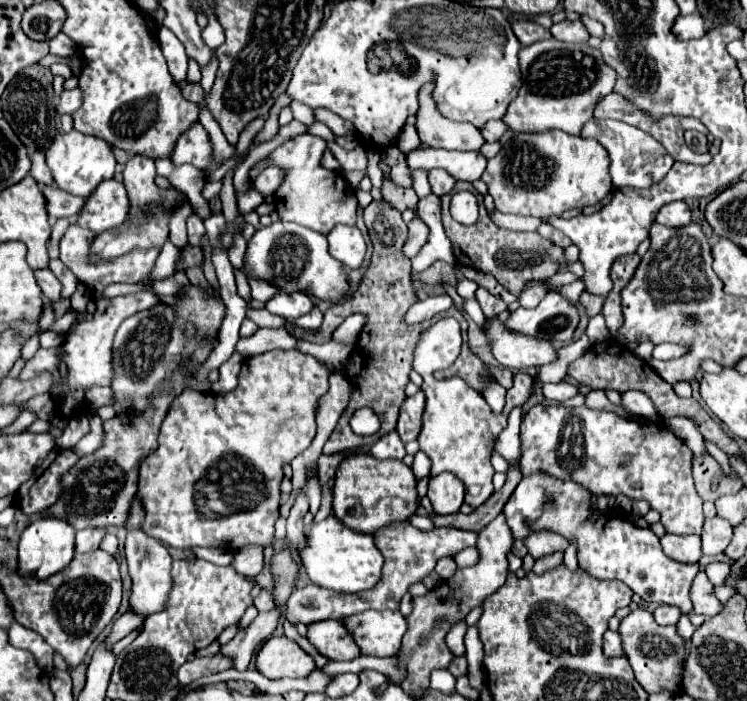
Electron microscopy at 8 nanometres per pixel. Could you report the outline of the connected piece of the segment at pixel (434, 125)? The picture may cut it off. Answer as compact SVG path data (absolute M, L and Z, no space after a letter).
M426 84L420 90L420 110L416 114L416 130L420 140L432 148L446 148L446 150L480 150L486 142L478 128L468 122L454 122L444 118L432 98L432 84Z

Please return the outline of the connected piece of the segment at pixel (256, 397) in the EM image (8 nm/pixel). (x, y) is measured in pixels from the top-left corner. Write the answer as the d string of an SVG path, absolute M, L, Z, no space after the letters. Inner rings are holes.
M270 350L252 358L246 358L240 370L240 378L238 378L238 386L234 392L216 396L214 392L208 394L200 394L200 392L192 392L192 390L184 390L182 394L178 394L172 400L172 406L168 408L168 414L162 422L160 428L160 436L158 436L158 448L156 452L152 452L140 466L140 484L138 484L138 500L142 502L144 508L144 532L148 532L148 536L154 536L156 540L160 540L162 544L168 544L172 548L194 548L194 546L204 546L204 548L223 548L228 551L236 551L244 546L272 546L274 540L274 524L278 520L278 506L280 506L280 480L282 480L282 464L284 462L292 462L300 452L304 452L316 434L316 402L322 394L326 394L328 390L328 376L330 372L312 356L308 354L300 354L296 350L292 352L284 352L284 350ZM198 502L222 502L222 514L220 516L208 516L198 508Z

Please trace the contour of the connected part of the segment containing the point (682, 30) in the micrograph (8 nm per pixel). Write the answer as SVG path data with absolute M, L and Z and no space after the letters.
M694 12L690 16L678 16L676 24L674 24L674 34L680 40L692 40L692 38L700 38L706 34L704 30L704 18Z

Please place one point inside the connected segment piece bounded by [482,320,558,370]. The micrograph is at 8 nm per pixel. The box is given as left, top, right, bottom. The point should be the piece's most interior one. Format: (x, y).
(515, 351)

